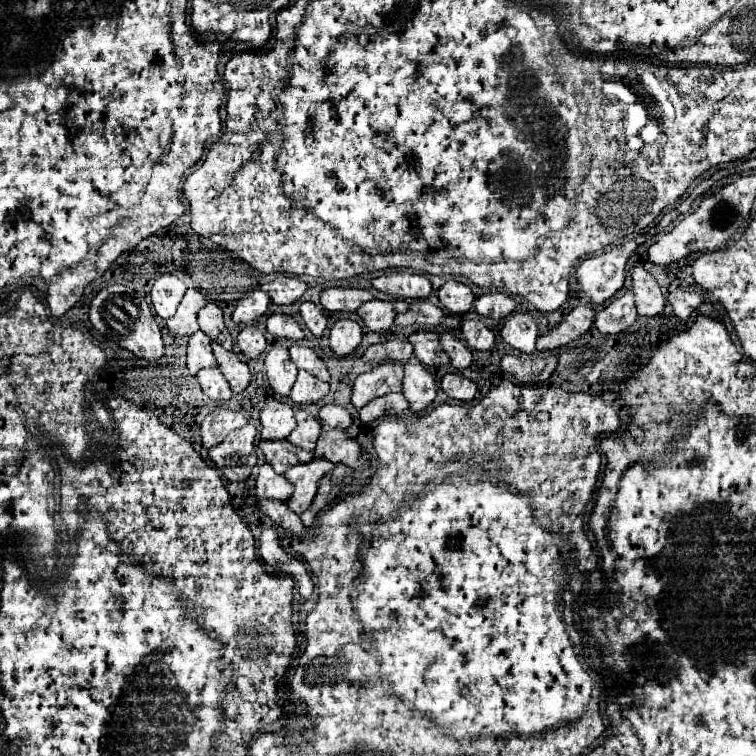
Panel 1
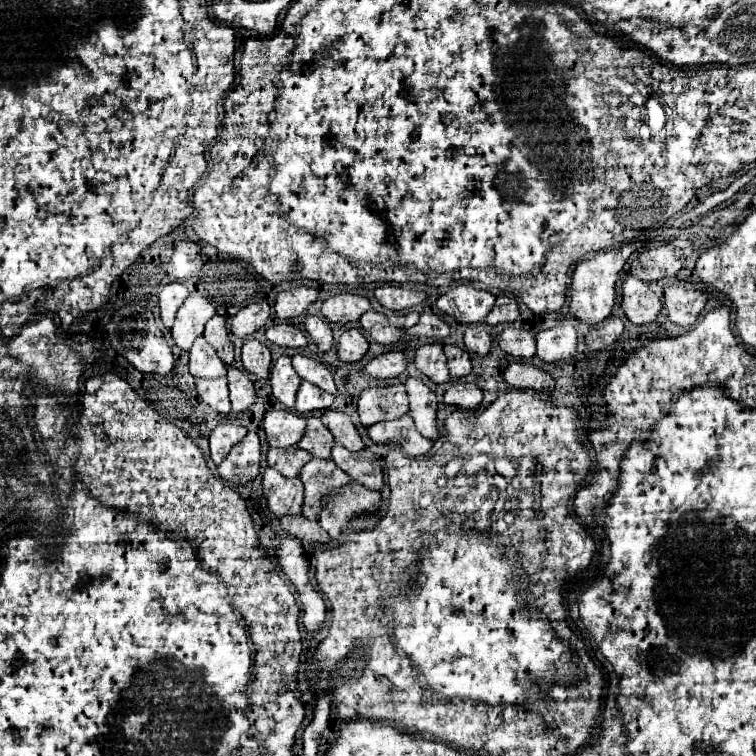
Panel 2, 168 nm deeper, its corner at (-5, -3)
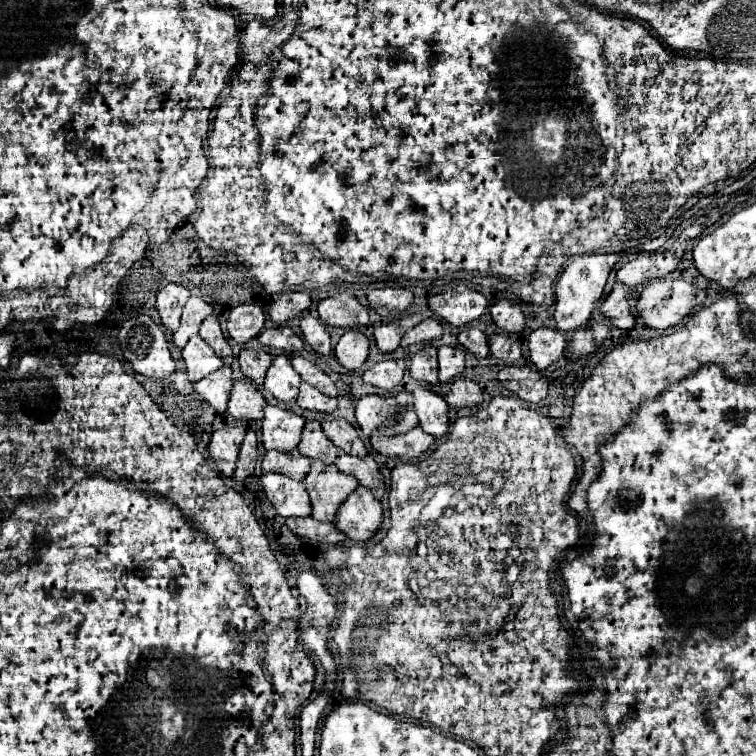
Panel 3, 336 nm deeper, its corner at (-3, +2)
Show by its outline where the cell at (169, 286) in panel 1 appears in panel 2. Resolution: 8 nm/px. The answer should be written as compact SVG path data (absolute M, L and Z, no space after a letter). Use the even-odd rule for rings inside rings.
M169 283L163 287L163 291L159 293L159 309L161 309L161 321L167 329L173 327L173 319L175 313L179 309L179 305L187 299L189 289L183 283Z

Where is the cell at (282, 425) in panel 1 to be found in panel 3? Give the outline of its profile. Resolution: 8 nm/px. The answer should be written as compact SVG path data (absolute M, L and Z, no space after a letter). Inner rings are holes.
M265 406L265 418L261 422L261 438L265 450L287 452L297 448L305 418L291 410L281 410L277 406Z

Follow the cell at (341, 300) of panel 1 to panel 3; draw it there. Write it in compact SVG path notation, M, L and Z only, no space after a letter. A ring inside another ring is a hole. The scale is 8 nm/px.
M349 294L325 298L319 302L317 310L323 324L335 326L335 328L359 328L355 324L361 324L361 326L369 324L367 308L361 306L359 300Z

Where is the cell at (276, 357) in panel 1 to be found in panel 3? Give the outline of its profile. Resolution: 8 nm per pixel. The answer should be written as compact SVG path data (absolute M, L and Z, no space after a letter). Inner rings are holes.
M283 354L277 356L265 374L263 388L271 392L279 402L295 404L299 386L301 386L301 376L293 370L291 360Z

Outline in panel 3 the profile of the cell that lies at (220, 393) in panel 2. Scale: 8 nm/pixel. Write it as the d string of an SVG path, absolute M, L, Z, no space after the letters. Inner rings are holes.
M221 366L219 370L215 370L215 374L205 376L203 380L193 384L195 392L205 398L217 412L227 412L227 400L231 396L231 388L233 388L233 378L231 378L231 368L229 366Z

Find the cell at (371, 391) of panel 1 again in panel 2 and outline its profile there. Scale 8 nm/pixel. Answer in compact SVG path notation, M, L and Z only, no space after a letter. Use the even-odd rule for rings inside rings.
M403 383L389 387L369 387L359 395L359 419L365 427L401 417L409 411L409 395Z

